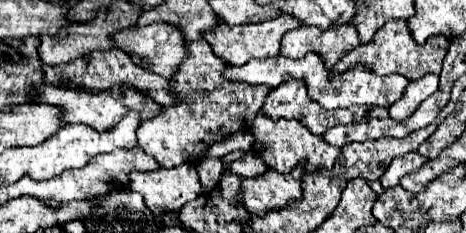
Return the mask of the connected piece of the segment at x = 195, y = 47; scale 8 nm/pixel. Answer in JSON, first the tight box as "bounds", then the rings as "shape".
{"bounds":[138,40,266,168],"shape":[[[204,40],[186,42],[188,58],[178,66],[170,78],[168,90],[178,98],[174,106],[162,108],[156,118],[150,118],[138,128],[140,148],[152,156],[160,168],[176,168],[180,164],[198,164],[214,142],[222,136],[250,130],[254,116],[258,116],[266,96],[266,88],[250,88],[250,84],[230,84],[222,80],[222,60],[210,52],[210,44]]]}

